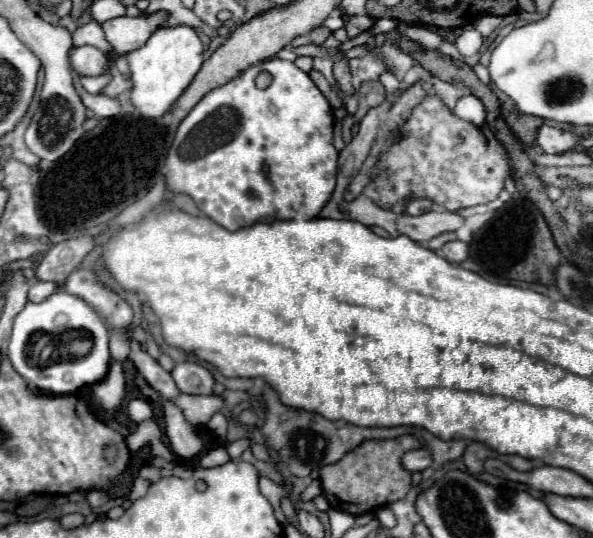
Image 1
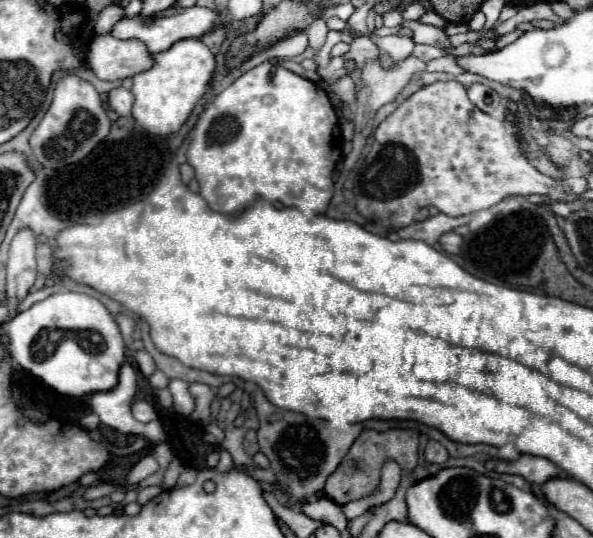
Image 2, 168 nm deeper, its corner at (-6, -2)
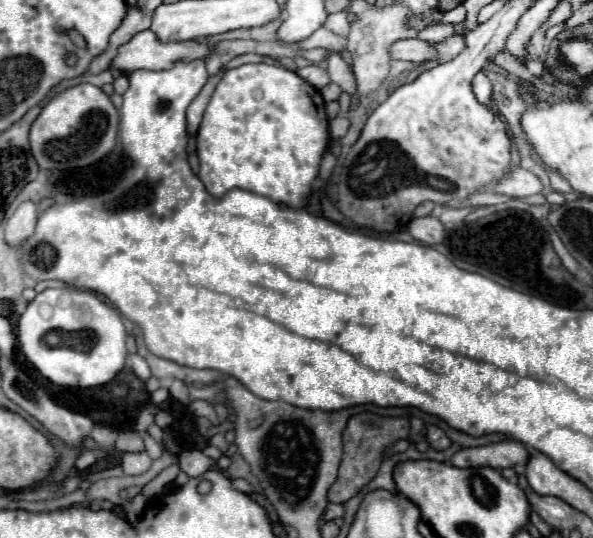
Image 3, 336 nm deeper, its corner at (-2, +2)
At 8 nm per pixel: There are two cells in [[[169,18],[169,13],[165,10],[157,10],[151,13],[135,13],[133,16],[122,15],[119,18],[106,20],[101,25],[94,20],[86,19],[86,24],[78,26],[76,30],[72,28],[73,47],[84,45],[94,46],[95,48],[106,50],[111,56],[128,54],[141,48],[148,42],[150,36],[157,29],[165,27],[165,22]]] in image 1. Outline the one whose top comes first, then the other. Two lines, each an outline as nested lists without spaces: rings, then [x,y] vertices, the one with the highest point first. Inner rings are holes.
[[[157,10],[151,13],[135,13],[133,16],[122,15],[106,20],[101,26],[105,41],[111,44],[116,55],[124,56],[144,46],[153,32],[166,26],[168,18],[167,11]]]
[[[91,19],[84,21],[86,21],[86,24],[78,26],[76,30],[72,28],[73,47],[94,46],[95,48],[106,50],[111,56],[115,56],[116,53],[113,51],[111,44],[105,41],[102,26]]]

